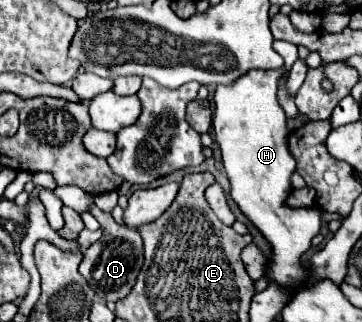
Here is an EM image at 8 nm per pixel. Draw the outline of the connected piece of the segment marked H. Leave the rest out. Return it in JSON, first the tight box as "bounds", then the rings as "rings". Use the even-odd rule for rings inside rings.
{"bounds":[214,40,322,288],"rings":[[[274,40],[273,48],[284,58],[282,68],[248,70],[248,74],[240,76],[236,82],[216,86],[214,140],[222,152],[234,202],[274,248],[274,256],[268,264],[270,280],[280,286],[296,288],[308,274],[308,270],[300,266],[300,256],[310,248],[310,240],[320,232],[322,220],[314,208],[290,208],[284,204],[292,190],[290,176],[296,162],[288,152],[288,126],[286,114],[278,102],[278,80],[286,76],[298,60],[298,48],[284,40]]]}

